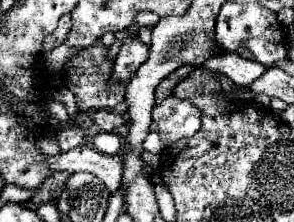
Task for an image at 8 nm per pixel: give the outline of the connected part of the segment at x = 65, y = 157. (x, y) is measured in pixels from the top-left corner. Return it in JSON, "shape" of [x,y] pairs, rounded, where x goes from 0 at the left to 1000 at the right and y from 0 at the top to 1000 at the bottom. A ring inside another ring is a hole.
{"shape":[[[269,653],[262,671],[241,671],[228,689],[194,689],[194,698],[160,698],[153,707],[153,752],[167,770],[228,770],[228,779],[262,779],[262,770],[303,770],[330,788],[357,833],[391,860],[412,824],[412,698],[350,698],[323,680],[303,653]]]}

